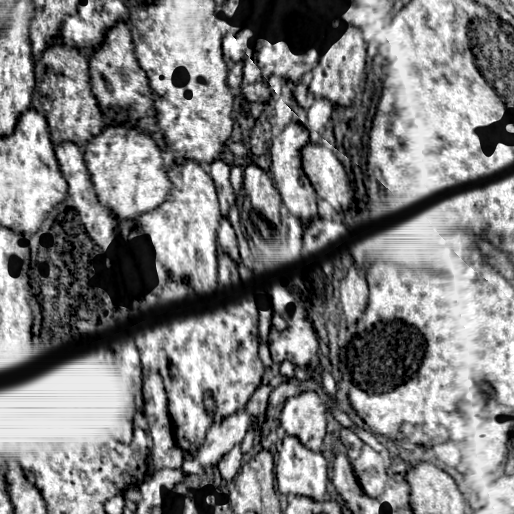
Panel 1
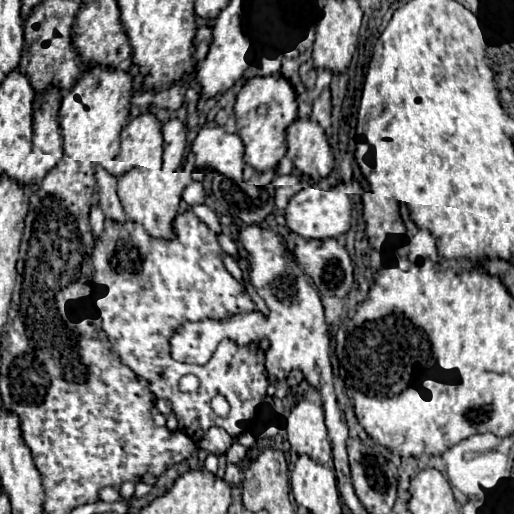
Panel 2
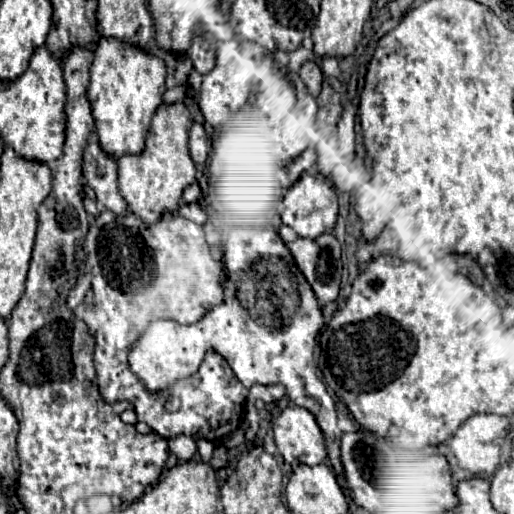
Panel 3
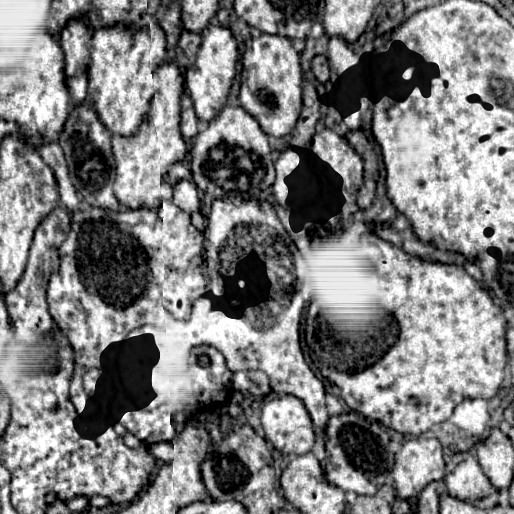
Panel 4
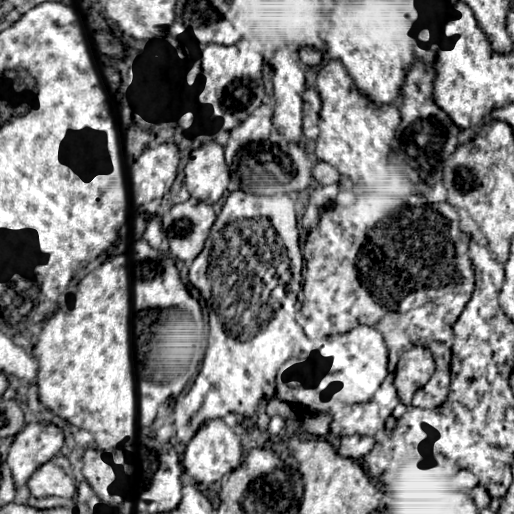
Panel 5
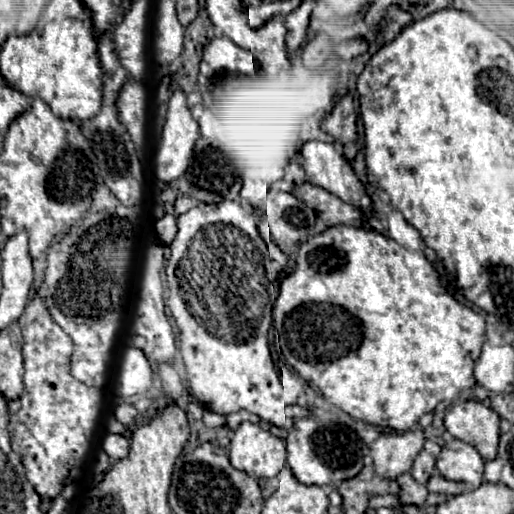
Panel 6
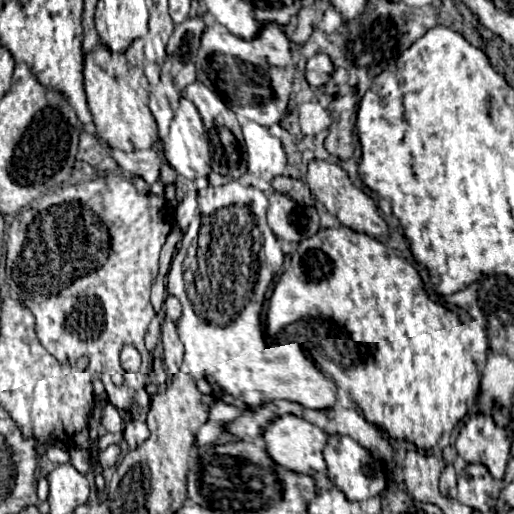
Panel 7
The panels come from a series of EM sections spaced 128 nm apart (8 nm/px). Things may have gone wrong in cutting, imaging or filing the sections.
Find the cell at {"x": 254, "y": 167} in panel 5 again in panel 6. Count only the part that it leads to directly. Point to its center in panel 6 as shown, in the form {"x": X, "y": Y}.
{"x": 216, "y": 174}

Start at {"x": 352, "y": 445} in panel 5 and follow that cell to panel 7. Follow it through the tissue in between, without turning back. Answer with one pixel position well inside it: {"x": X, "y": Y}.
{"x": 135, "y": 432}

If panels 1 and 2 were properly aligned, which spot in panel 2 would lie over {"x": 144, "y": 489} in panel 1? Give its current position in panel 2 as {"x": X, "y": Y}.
{"x": 154, "y": 473}

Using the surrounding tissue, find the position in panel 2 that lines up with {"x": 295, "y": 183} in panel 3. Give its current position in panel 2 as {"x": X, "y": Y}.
{"x": 268, "y": 174}

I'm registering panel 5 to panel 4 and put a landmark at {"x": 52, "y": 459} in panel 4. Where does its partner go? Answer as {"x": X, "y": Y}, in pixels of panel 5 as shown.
{"x": 468, "y": 445}

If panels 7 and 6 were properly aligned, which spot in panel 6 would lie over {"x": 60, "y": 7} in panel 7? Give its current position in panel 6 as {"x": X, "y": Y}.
{"x": 73, "y": 15}

